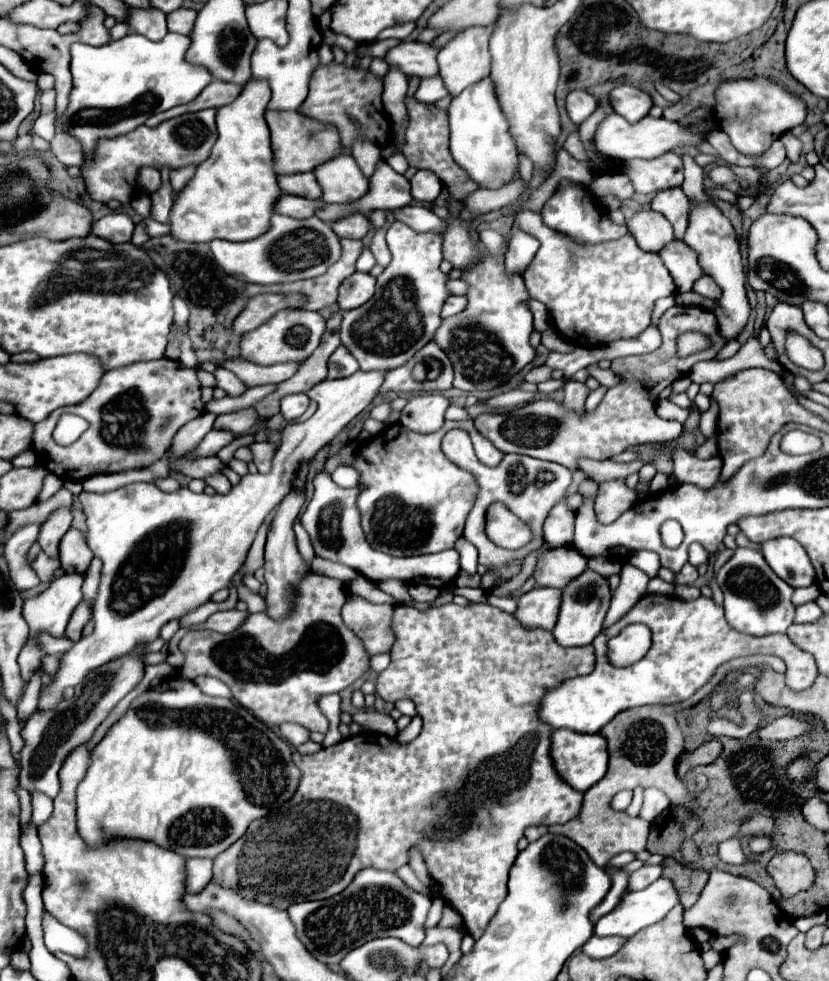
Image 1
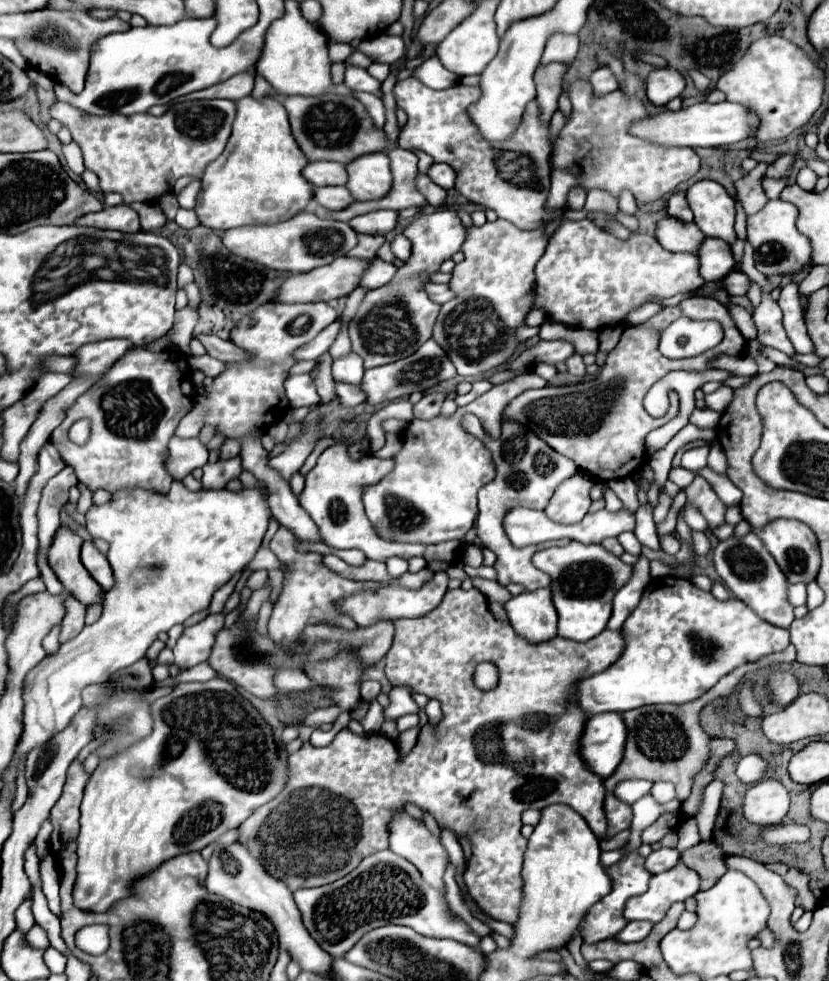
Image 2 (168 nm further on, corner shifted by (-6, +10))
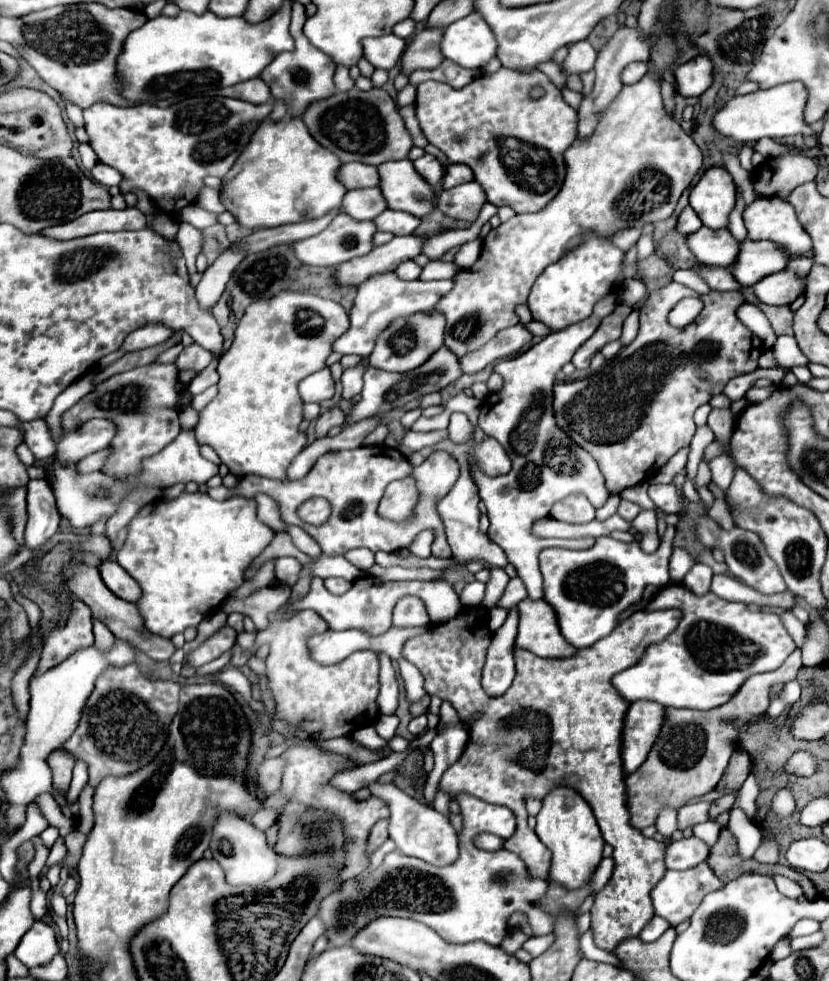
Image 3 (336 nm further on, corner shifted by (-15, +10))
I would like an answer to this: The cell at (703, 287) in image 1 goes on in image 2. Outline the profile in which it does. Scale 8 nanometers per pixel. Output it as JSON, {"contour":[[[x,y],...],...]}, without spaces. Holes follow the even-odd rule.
{"contour":[[[730,272],[726,278],[720,280],[720,284],[724,286],[724,290],[730,294],[730,296],[740,296],[740,294],[746,294],[748,290],[748,284],[750,284],[750,278],[742,272]]]}

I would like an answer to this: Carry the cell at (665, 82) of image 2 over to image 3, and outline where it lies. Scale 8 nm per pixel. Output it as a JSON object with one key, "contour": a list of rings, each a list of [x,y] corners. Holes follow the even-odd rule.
{"contour":[[[697,56],[675,70],[677,92],[685,98],[701,96],[713,84],[713,66],[711,58]]]}

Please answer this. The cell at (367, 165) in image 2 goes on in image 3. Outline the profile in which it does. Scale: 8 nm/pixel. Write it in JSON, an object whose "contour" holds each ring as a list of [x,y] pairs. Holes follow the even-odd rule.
{"contour":[[[409,158],[381,164],[379,176],[383,196],[391,210],[401,210],[423,218],[437,206],[437,196],[431,184],[419,178],[419,172]]]}

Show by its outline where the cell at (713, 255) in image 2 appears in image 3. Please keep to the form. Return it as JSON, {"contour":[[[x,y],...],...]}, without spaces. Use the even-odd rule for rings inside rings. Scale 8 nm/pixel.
{"contour":[[[743,240],[739,258],[731,266],[731,272],[739,282],[743,282],[743,286],[753,286],[759,278],[785,270],[789,260],[791,256],[787,250],[783,250],[783,246],[775,246],[775,242]]]}

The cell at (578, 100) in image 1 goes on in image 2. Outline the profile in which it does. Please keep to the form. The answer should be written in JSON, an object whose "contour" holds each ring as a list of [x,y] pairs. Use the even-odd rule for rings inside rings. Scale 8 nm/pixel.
{"contour":[[[598,68],[590,74],[590,86],[592,86],[592,94],[598,98],[598,96],[606,96],[610,92],[614,92],[618,88],[618,82],[616,78],[612,76],[610,68]]]}

